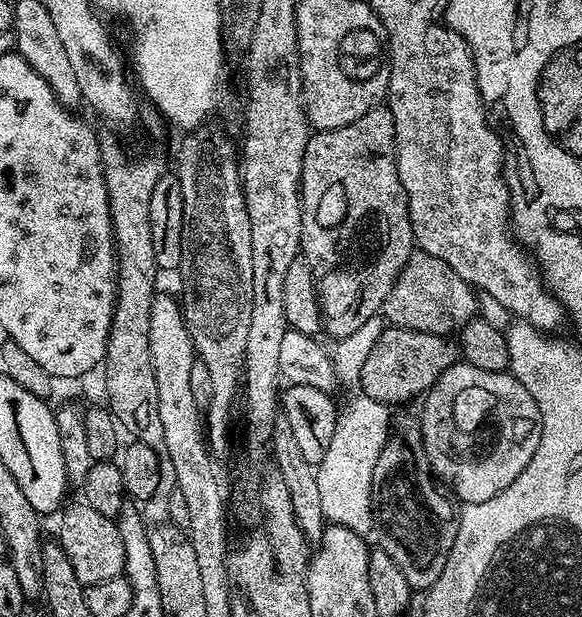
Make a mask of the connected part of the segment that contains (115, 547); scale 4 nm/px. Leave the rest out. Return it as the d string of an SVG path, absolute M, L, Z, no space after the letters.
M85 501L78 502L62 512L64 515L59 523L57 542L65 549L65 557L73 561L73 569L77 569L77 581L81 581L86 588L97 585L97 581L109 581L109 577L123 574L125 545L121 545L119 524L115 519L97 513L97 509L93 509Z

